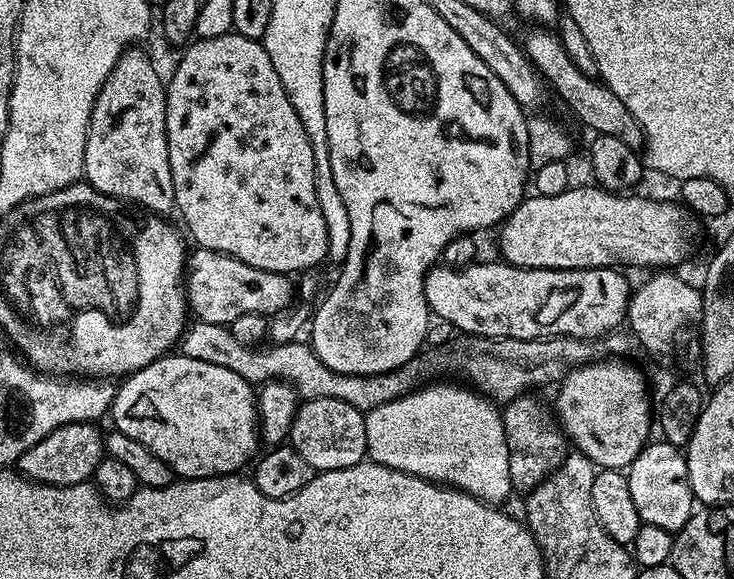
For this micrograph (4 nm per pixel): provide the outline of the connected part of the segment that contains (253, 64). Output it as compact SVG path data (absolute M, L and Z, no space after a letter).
M229 30L218 38L193 39L183 49L184 57L176 64L172 77L166 80L166 134L168 135L168 157L170 158L170 174L174 182L175 211L180 212L184 224L188 227L187 235L197 241L199 247L221 252L227 256L246 262L246 266L254 266L267 272L304 272L315 264L325 263L328 255L326 242L326 222L322 222L322 210L318 206L318 194L314 190L314 150L310 146L310 138L298 122L298 114L294 114L294 106L290 106L290 98L286 90L282 90L282 81L274 70L274 62L270 62L270 54L266 54L263 43L239 36Z

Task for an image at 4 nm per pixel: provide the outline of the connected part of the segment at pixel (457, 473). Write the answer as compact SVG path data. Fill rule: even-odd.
M427 384L364 413L367 459L371 463L390 466L399 472L430 480L433 484L457 488L460 492L478 498L481 504L503 505L503 500L513 495L514 489L510 478L510 450L501 409L475 387L463 388L460 384L452 384L449 388L439 388L436 384Z

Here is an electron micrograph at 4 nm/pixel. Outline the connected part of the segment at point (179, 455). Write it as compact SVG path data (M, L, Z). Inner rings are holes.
M172 354L147 361L142 370L131 373L125 384L117 387L110 409L115 431L154 450L177 477L185 480L236 474L243 464L251 465L256 447L262 444L258 396L253 385L226 366L168 355Z

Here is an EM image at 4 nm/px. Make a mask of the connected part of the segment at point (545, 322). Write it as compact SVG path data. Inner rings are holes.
M473 262L465 268L450 268L447 266L434 266L424 276L424 293L426 294L426 302L428 303L429 313L433 317L436 316L440 320L445 320L448 324L453 324L460 331L460 334L469 336L485 336L491 340L509 340L510 338L518 338L519 340L543 340L550 336L569 336L570 338L578 338L589 342L596 342L596 339L607 337L609 334L617 331L619 324L625 323L628 315L628 298L630 295L630 287L628 288L628 280L623 271L615 268L516 268L507 262L499 262L500 264L480 264L481 262Z

